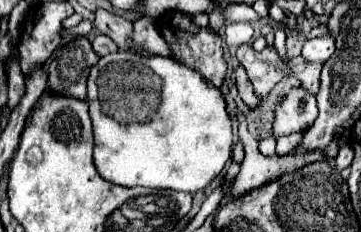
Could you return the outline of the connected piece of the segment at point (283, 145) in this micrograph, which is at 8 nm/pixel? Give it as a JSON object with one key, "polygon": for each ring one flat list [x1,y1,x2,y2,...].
{"polygon":[[306,131,292,133,292,135,288,135,288,137,280,137,280,139,278,139,278,155,286,155,290,149,294,149,294,147,302,141,304,133,306,133]]}

